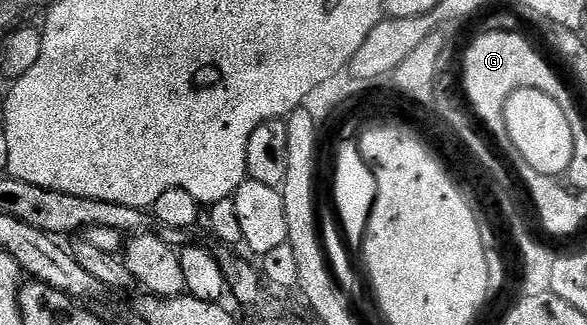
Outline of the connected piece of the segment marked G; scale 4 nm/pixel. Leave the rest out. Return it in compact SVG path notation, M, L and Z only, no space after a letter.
M497 31L495 35L486 37L483 34L474 36L472 44L467 46L468 57L468 91L472 94L476 108L483 117L492 117L492 113L504 113L506 99L519 89L533 89L540 85L540 91L548 89L548 95L565 93L569 86L554 70L548 66L545 54L528 49L524 41L518 37L508 37Z

